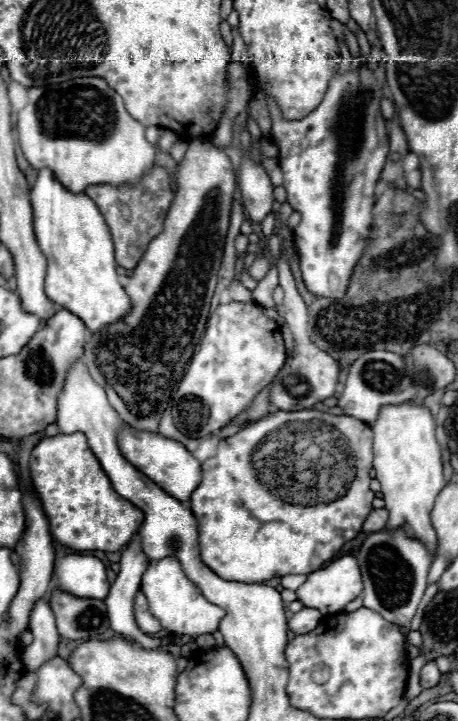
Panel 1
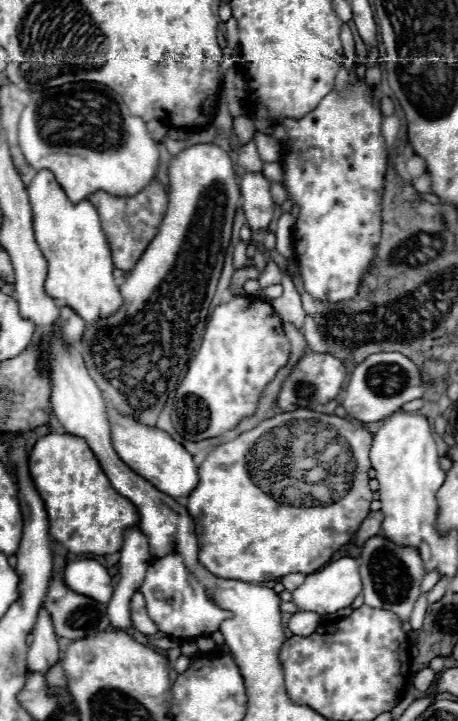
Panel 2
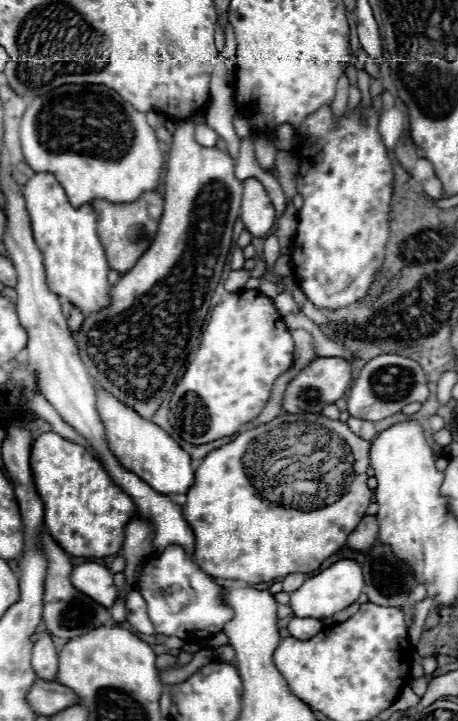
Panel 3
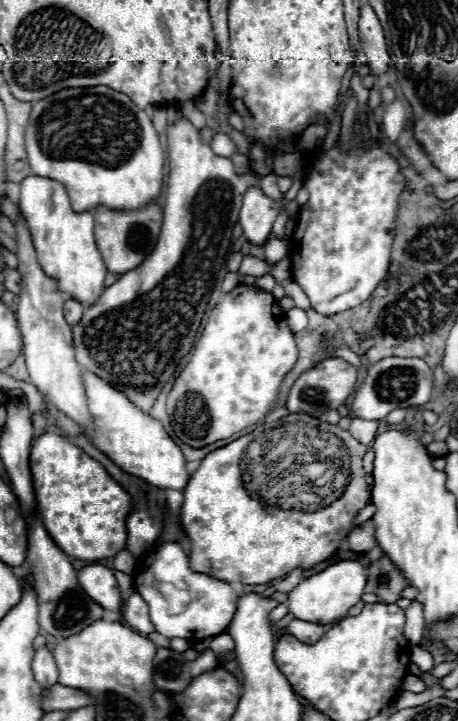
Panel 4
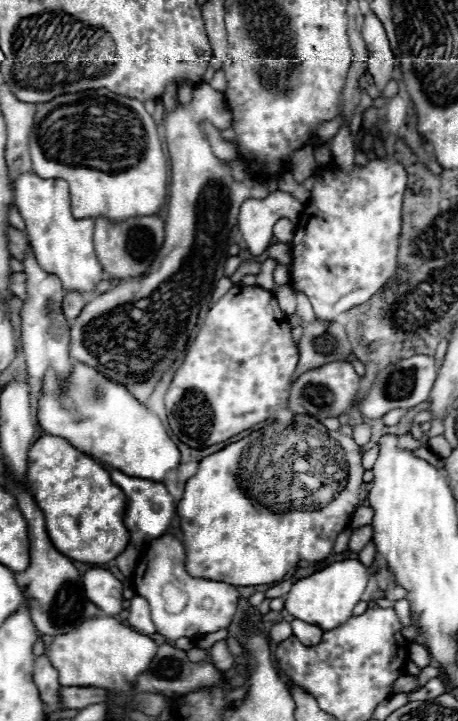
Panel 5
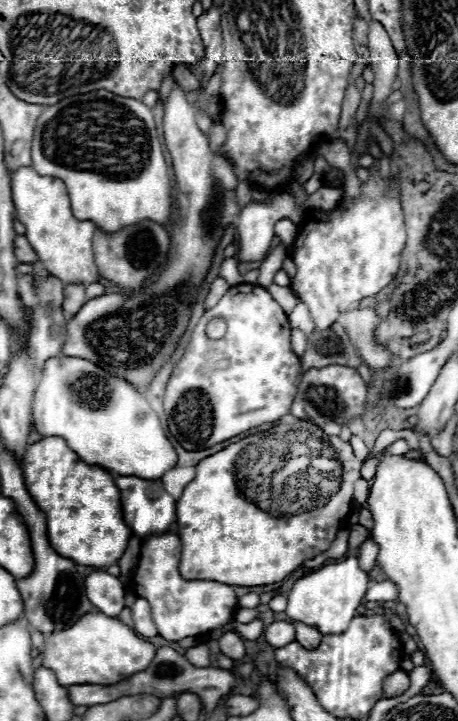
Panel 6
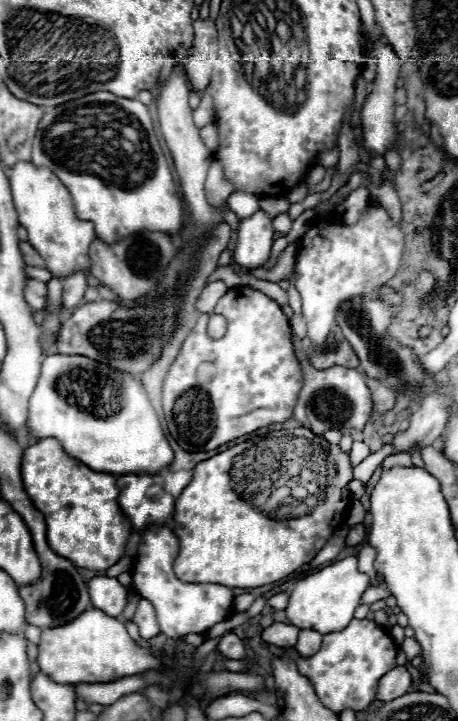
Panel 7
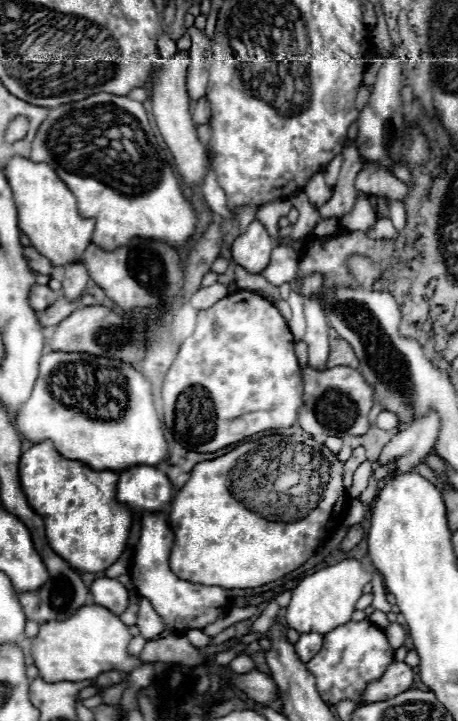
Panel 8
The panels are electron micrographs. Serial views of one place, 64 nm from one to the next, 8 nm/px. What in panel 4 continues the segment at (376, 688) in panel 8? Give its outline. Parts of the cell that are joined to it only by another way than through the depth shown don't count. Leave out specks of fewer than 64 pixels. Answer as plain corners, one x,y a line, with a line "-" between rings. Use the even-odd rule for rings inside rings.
410,674
402,680
402,686
400,686
400,690
408,690
408,692
422,692
424,688
426,688
424,680
418,676
410,676

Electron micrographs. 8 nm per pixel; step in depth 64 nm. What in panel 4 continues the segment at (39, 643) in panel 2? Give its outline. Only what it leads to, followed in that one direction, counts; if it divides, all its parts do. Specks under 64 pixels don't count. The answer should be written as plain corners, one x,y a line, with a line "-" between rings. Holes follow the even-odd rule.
42,648
34,654
32,660
32,670
34,670
34,678
40,684
40,688
48,690
58,682
58,668
56,662
52,658
52,652
48,648

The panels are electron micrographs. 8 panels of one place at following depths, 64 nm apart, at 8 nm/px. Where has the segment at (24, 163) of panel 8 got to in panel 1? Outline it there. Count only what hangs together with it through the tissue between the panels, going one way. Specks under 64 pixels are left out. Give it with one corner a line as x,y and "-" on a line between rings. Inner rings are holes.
42,168
30,190
34,210
34,234
48,260
46,296
70,310
92,330
122,320
130,310
130,298
118,282
114,244
98,206
86,194
68,192
52,174

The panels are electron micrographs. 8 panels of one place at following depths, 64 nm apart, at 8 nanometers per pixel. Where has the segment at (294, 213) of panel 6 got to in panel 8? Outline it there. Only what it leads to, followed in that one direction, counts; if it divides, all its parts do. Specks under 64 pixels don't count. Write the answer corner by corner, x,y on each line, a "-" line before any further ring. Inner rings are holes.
254,220
250,228
234,240
232,258
248,274
260,274
270,264
272,248
272,238
266,234
264,226
258,220

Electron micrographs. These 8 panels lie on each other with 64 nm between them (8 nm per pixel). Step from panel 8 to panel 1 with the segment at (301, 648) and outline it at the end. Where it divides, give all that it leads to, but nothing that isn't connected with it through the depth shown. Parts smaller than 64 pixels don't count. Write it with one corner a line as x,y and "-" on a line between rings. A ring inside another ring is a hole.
302,608
300,612
296,612
290,620
288,620
288,628
294,632
294,634
308,634
312,632
318,622
320,622
322,614
314,608

